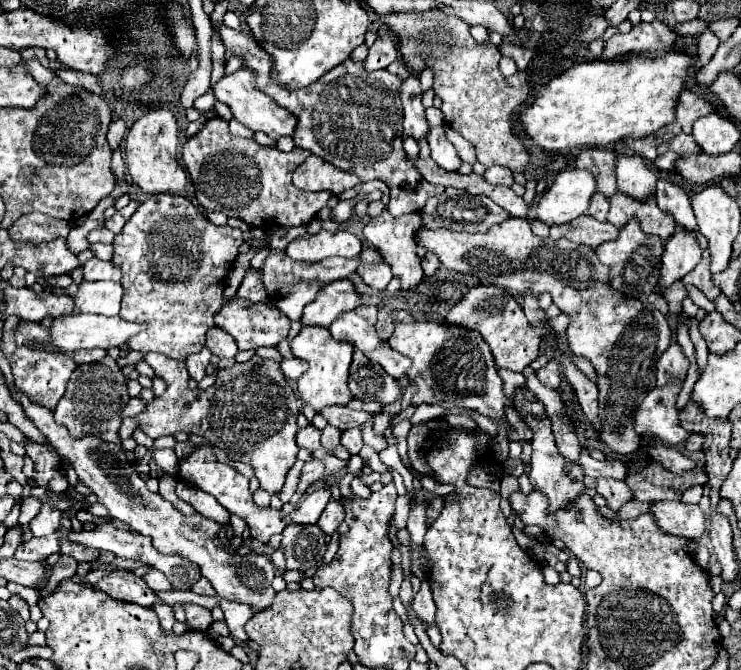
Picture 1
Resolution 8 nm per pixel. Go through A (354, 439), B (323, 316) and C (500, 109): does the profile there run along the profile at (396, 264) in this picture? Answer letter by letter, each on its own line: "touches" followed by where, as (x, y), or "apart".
A: apart
B: apart
C: apart

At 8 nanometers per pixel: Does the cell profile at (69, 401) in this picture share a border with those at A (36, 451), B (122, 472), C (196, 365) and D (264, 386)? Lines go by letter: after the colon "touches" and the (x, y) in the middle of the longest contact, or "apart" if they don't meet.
A: apart
B: touches (82, 436)
C: apart
D: touches (118, 430)

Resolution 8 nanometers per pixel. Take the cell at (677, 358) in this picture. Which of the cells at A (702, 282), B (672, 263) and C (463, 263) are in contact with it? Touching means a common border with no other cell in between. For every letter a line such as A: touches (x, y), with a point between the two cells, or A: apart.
A: apart
B: apart
C: touches (658, 360)

